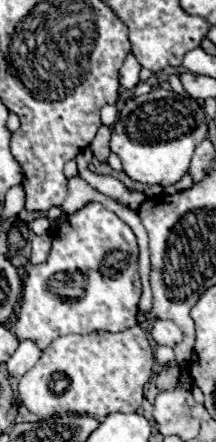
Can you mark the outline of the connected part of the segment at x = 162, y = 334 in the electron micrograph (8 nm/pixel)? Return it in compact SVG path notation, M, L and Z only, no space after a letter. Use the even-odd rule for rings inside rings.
M156 320L156 324L152 324L150 334L156 340L156 344L170 346L170 348L174 348L176 344L180 344L184 340L182 330L172 320Z

